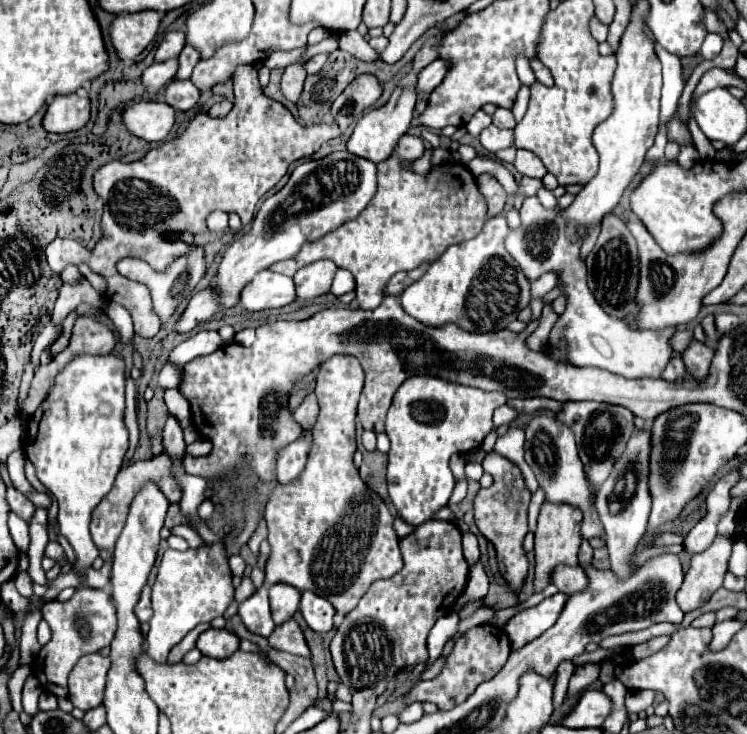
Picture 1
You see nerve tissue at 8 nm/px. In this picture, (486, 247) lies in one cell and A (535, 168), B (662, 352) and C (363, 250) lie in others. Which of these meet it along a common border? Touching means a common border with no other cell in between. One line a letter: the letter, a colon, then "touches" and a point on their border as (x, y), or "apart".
A: apart
B: touches (514, 258)
C: touches (462, 241)

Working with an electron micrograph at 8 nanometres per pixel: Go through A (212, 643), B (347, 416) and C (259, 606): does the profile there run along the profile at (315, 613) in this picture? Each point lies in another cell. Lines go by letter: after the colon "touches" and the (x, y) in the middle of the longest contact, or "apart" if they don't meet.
A: apart
B: touches (322, 597)
C: apart

